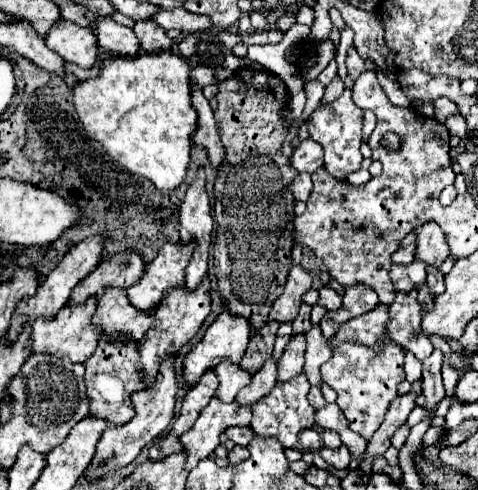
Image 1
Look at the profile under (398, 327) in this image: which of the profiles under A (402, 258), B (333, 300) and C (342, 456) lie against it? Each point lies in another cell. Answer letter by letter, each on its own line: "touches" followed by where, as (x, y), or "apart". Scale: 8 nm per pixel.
A: apart
B: apart
C: apart

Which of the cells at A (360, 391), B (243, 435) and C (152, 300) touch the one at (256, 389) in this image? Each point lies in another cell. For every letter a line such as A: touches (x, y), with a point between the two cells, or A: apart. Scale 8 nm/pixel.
A: apart
B: apart
C: apart

